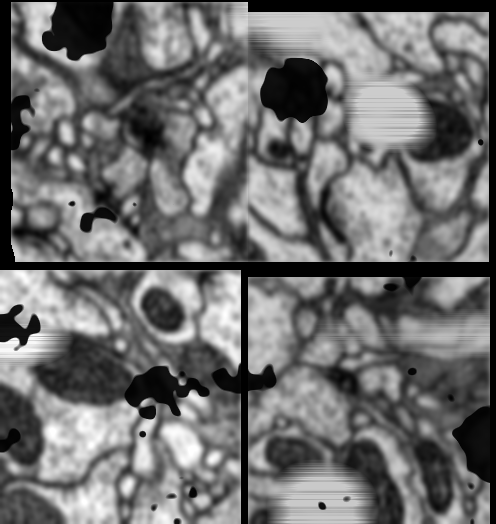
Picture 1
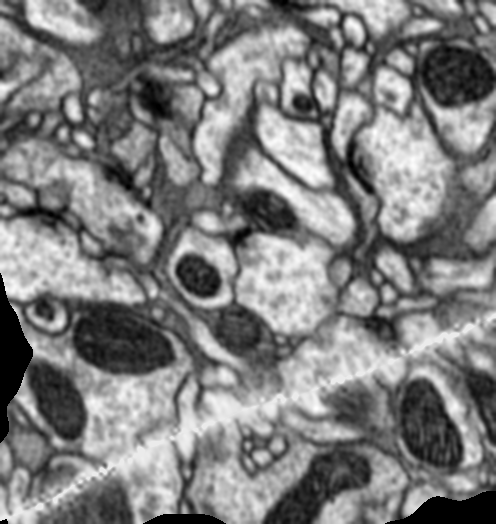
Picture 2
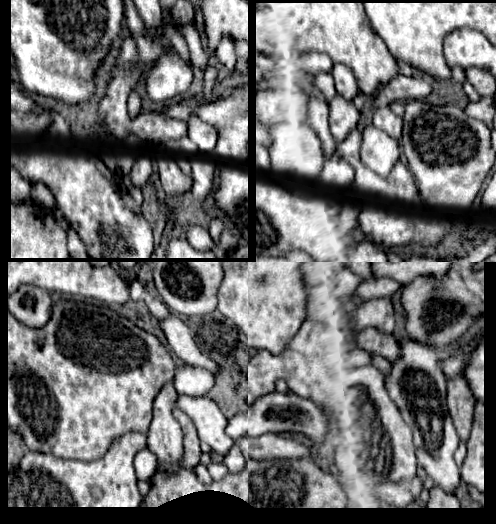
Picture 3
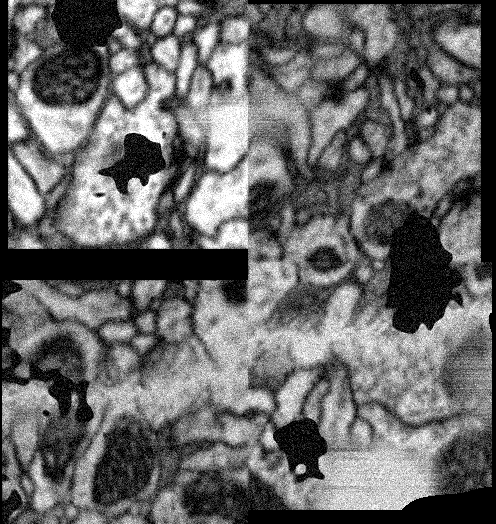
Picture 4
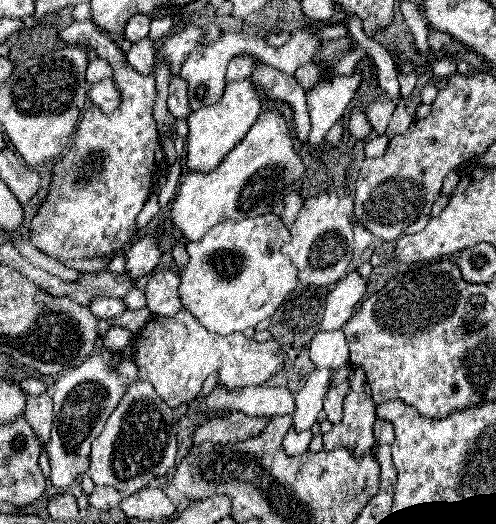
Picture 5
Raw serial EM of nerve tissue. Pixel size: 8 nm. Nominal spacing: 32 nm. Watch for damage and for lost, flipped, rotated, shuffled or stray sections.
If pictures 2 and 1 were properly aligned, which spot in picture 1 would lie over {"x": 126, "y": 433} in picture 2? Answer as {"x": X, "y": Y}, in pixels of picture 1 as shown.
{"x": 81, "y": 461}

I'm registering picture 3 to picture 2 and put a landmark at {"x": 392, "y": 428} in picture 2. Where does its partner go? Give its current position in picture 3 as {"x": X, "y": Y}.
{"x": 333, "y": 447}

